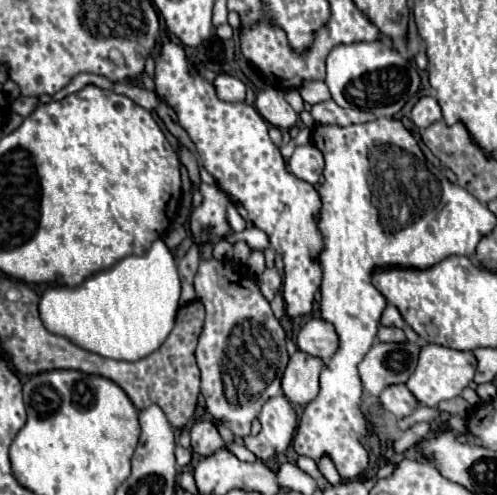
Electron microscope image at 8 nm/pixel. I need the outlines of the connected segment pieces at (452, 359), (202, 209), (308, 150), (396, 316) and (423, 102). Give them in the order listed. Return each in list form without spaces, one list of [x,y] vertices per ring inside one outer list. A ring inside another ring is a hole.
[[[427,344],[427,346],[423,346],[423,354],[419,356],[419,364],[417,364],[415,372],[407,380],[407,388],[415,396],[419,406],[435,408],[439,402],[451,400],[461,394],[461,390],[473,380],[475,364],[477,364],[477,360],[473,358],[471,352],[459,352],[459,350],[451,350],[445,346]]]
[[[201,184],[201,194],[203,194],[203,204],[193,210],[189,220],[197,244],[211,238],[223,238],[229,232],[225,208],[231,200],[227,198],[227,194],[223,194],[223,190],[219,190],[217,186],[209,186],[209,184]],[[205,226],[213,228],[211,236],[203,234]]]
[[[305,144],[305,146],[297,146],[293,156],[289,158],[289,170],[309,182],[309,184],[317,184],[321,174],[323,174],[323,168],[325,168],[325,160],[323,160],[323,154],[313,146],[313,144]]]
[[[387,304],[385,312],[383,312],[383,316],[381,316],[381,324],[383,324],[383,326],[397,326],[397,328],[403,328],[403,326],[405,326],[405,320],[403,320],[403,316],[399,314],[397,306]]]
[[[423,96],[415,108],[411,110],[411,120],[417,128],[427,128],[431,126],[433,122],[439,122],[443,116],[441,116],[441,108],[439,108],[439,102],[431,96]]]

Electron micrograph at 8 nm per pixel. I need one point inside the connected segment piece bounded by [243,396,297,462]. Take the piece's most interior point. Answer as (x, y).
(277, 418)

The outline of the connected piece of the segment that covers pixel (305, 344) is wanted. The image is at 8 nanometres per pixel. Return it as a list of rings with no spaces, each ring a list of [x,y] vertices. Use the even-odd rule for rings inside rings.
[[[321,318],[309,320],[297,336],[297,348],[309,356],[327,360],[337,350],[337,334],[331,330],[331,324],[323,322]]]

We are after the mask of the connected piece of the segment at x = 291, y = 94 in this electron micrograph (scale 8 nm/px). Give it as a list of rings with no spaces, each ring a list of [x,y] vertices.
[[[297,89],[286,90],[285,99],[298,114],[304,110],[304,101]]]

